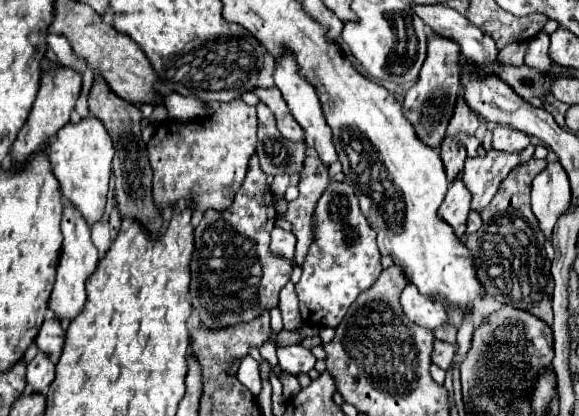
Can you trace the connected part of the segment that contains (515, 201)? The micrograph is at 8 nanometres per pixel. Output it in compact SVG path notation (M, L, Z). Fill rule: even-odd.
M531 159L525 165L515 167L507 179L501 181L501 187L493 201L481 211L483 221L491 221L491 217L499 217L499 213L519 213L535 233L539 233L539 223L535 221L535 215L531 213L529 205L529 193L531 193L531 181L537 173L545 169L545 159Z

